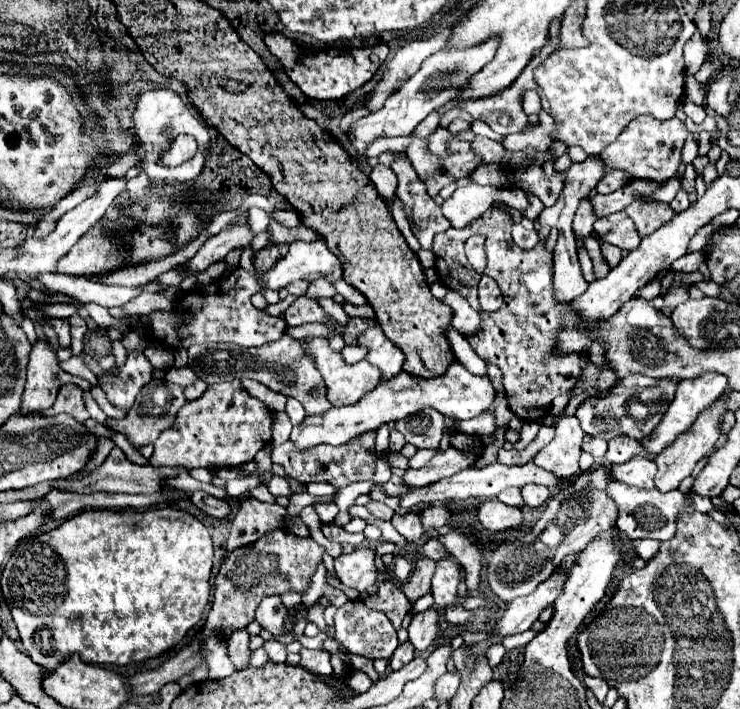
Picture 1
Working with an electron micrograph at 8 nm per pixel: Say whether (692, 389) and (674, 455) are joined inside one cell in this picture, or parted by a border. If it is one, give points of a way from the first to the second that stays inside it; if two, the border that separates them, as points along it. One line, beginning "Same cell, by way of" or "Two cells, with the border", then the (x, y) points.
Two cells, with the border (655, 456), (658, 456), (664, 449), (667, 449), (680, 435), (682, 435), (682, 433), (685, 433), (688, 429)

